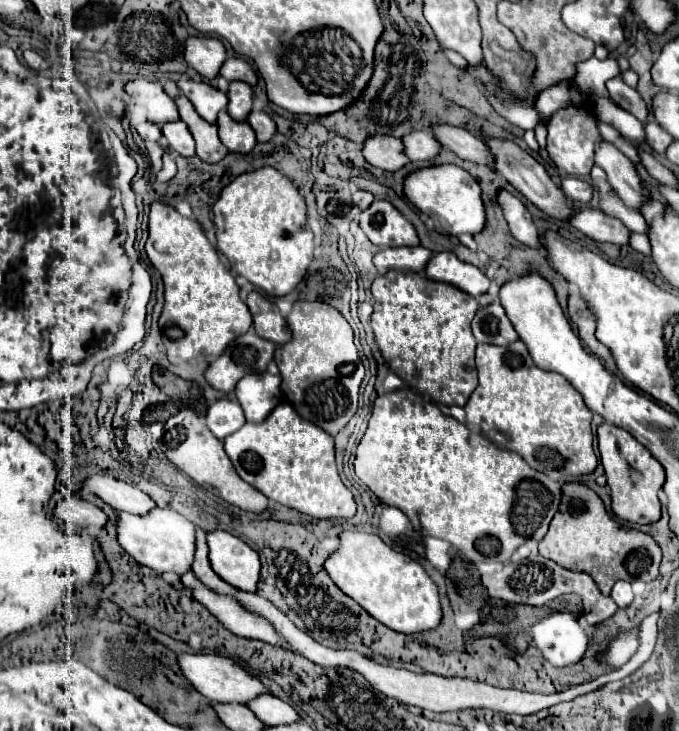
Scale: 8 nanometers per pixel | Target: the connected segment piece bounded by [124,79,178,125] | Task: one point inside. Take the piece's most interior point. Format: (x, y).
(159, 107)

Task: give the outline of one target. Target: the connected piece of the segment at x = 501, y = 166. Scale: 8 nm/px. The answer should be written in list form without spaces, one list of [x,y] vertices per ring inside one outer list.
[[[484,137],[484,143],[486,143],[490,155],[494,155],[496,173],[500,177],[504,177],[514,189],[518,189],[530,203],[534,203],[540,211],[544,211],[546,215],[550,215],[554,219],[560,219],[560,221],[568,221],[570,215],[574,215],[572,201],[562,193],[560,187],[556,187],[552,183],[544,165],[540,165],[528,151],[518,147],[514,141],[502,141],[498,137]]]

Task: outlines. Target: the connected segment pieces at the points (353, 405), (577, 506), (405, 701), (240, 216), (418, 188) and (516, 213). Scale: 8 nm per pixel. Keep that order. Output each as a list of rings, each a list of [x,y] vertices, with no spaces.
[[[296,301],[286,321],[292,339],[274,353],[282,377],[282,395],[300,417],[330,435],[338,435],[358,409],[358,387],[364,379],[364,365],[354,345],[352,327],[338,309],[324,301]]]
[[[582,483],[562,485],[558,513],[554,515],[546,537],[540,541],[540,555],[556,561],[570,571],[590,573],[604,595],[610,595],[618,579],[656,579],[662,559],[662,551],[650,535],[636,529],[620,527],[612,517],[608,517],[602,499]]]
[[[200,529],[200,549],[196,549],[194,553],[194,565],[192,565],[194,573],[198,575],[198,579],[206,585],[210,585],[210,589],[214,589],[216,593],[224,593],[224,595],[232,595],[236,597],[246,609],[254,611],[254,613],[260,613],[262,617],[266,617],[268,621],[272,621],[272,625],[276,627],[276,631],[288,639],[288,643],[294,647],[294,651],[302,651],[302,655],[322,667],[346,667],[346,669],[352,669],[356,673],[360,673],[376,691],[384,693],[386,697],[392,697],[396,699],[398,703],[402,705],[414,705],[414,707],[420,707],[420,709],[428,709],[428,711],[436,711],[436,713],[444,713],[444,711],[462,711],[462,709],[492,709],[492,711],[498,711],[498,713],[518,713],[518,715],[532,715],[532,713],[538,713],[546,707],[552,707],[556,703],[562,703],[562,701],[572,701],[584,693],[590,693],[590,691],[596,691],[600,689],[602,685],[606,685],[608,681],[618,681],[618,679],[624,679],[628,677],[630,673],[634,673],[644,661],[650,659],[652,651],[654,651],[654,645],[656,645],[656,635],[658,635],[658,617],[660,617],[660,611],[658,613],[652,613],[648,615],[644,621],[642,621],[642,633],[640,633],[640,649],[636,651],[636,655],[626,663],[622,665],[620,669],[616,671],[610,671],[606,673],[606,681],[604,677],[596,677],[594,681],[588,681],[588,683],[582,683],[582,685],[576,685],[572,689],[566,689],[566,691],[560,691],[560,693],[552,693],[552,695],[540,695],[540,693],[526,693],[526,691],[518,691],[518,689],[502,689],[502,687],[492,687],[488,683],[480,683],[480,681],[472,681],[472,679],[448,679],[448,677],[440,677],[440,675],[432,675],[432,673],[414,673],[414,671],[408,671],[408,669],[396,669],[396,667],[390,667],[390,665],[382,665],[382,663],[376,663],[372,661],[370,657],[366,657],[364,653],[360,651],[338,651],[338,649],[328,649],[324,645],[320,645],[318,641],[314,641],[308,633],[300,631],[274,603],[270,603],[266,597],[258,595],[258,593],[248,593],[248,591],[238,591],[236,587],[230,587],[224,579],[220,579],[212,567],[210,567],[210,561],[208,561],[208,545],[206,545],[206,535],[204,531]]]
[[[262,167],[250,173],[236,177],[230,185],[226,185],[214,203],[214,223],[216,223],[216,239],[218,251],[226,255],[232,269],[246,277],[252,285],[260,287],[270,297],[288,295],[306,275],[308,265],[312,263],[314,253],[314,235],[306,223],[306,201],[292,185],[292,181],[278,173],[274,167]]]
[[[430,165],[408,173],[404,179],[404,193],[412,201],[412,205],[416,205],[434,221],[438,233],[476,235],[484,229],[486,213],[480,197],[480,185],[468,171],[464,171],[458,165]]]
[[[500,189],[496,197],[498,197],[498,203],[504,211],[504,219],[508,221],[512,235],[528,247],[542,249],[536,225],[532,223],[532,217],[530,217],[528,209],[524,207],[524,203],[518,197],[514,197],[512,193],[508,193],[506,189]]]

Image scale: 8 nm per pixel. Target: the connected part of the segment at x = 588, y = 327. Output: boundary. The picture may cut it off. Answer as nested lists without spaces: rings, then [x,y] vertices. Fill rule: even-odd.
[[[576,289],[570,291],[570,297],[568,297],[568,315],[574,321],[574,325],[578,327],[578,335],[588,345],[590,353],[594,353],[600,359],[608,359],[610,351],[594,335],[596,333],[596,319],[588,311],[586,301],[580,299],[580,293]]]

